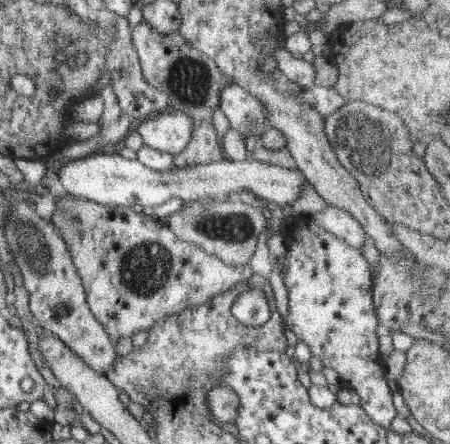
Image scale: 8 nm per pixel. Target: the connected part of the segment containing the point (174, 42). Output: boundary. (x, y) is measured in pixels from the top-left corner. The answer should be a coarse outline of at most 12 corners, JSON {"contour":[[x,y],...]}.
{"contour":[[143,19],[132,42],[147,83],[193,118],[177,155],[227,158],[212,116],[235,84],[179,31]]}

